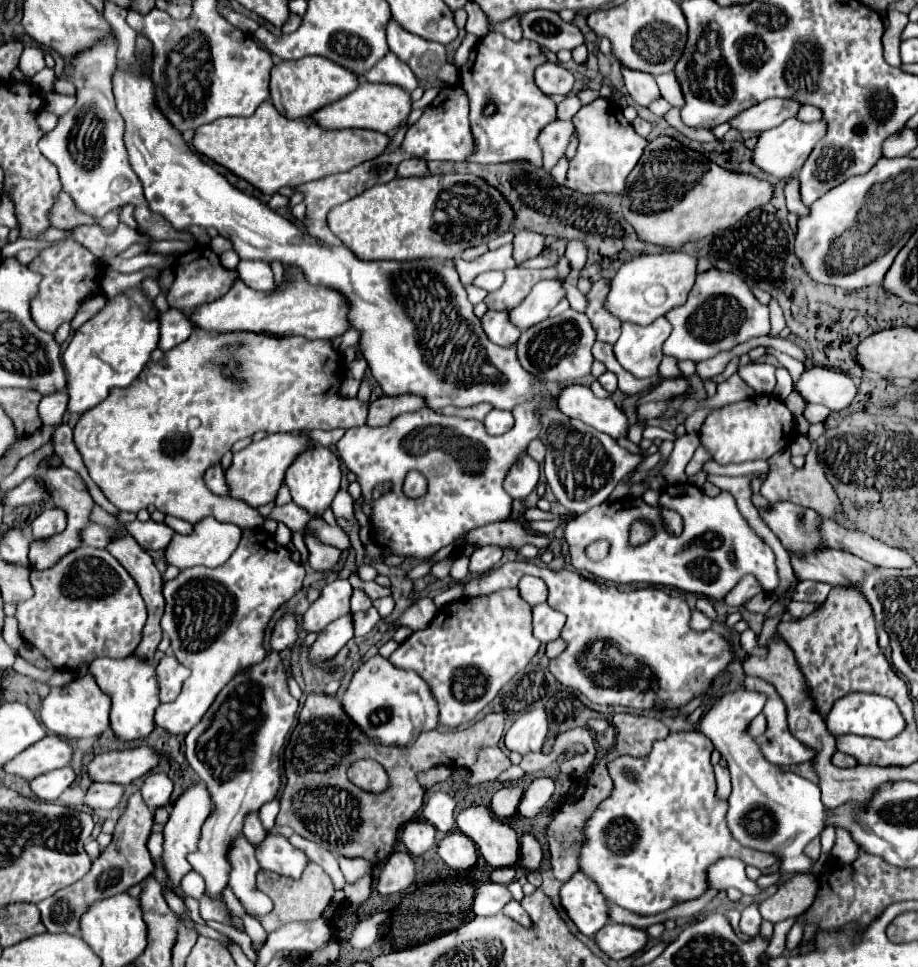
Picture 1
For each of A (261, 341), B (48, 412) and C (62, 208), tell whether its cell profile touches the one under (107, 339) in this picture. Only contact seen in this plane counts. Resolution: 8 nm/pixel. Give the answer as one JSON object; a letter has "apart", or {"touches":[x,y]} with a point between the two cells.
{"A":{"touches":[116,387]},"B":{"touches":[67,400]},"C":"apart"}

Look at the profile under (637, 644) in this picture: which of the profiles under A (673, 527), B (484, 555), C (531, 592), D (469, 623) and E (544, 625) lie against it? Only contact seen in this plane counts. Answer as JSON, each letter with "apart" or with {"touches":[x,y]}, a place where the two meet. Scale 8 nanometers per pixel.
{"A":"apart","B":{"touches":[488,571]},"C":{"touches":[541,579]},"D":{"touches":[491,592]},"E":{"touches":[561,613]}}

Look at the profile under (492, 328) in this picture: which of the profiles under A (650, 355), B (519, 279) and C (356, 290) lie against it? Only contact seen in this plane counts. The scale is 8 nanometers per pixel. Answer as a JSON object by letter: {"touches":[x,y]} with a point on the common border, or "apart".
{"A":"apart","B":{"touches":[498,309]},"C":{"touches":[490,339]}}

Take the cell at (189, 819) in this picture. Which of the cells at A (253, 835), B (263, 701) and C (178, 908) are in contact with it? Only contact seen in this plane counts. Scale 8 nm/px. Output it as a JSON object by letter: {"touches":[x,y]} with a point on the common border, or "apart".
{"A":"apart","B":{"touches":[202,825]},"C":{"touches":[169,890]}}

